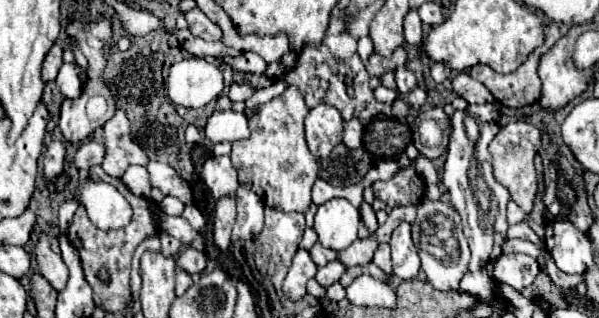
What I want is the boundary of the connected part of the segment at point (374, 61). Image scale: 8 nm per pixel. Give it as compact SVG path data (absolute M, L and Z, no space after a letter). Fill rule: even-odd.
M374 52L368 60L364 60L364 66L366 66L366 70L368 70L370 76L384 76L388 70L394 70L394 68L384 68L382 62L384 62L384 58Z

